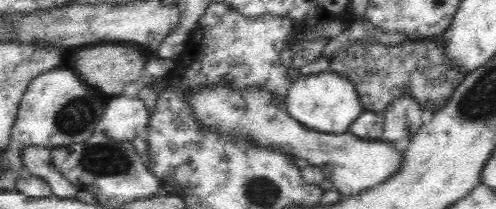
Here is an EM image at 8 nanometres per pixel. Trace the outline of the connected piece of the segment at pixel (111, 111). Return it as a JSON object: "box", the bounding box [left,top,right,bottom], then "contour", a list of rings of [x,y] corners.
{"box":[100,92,149,142],"contour":[[[125,92],[111,97],[100,125],[109,139],[132,142],[136,137],[148,138],[149,119],[144,101]]]}

